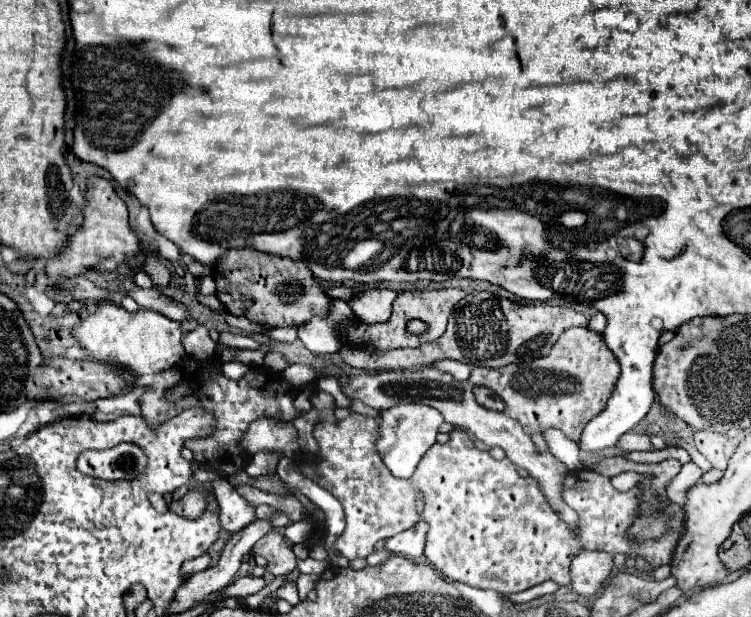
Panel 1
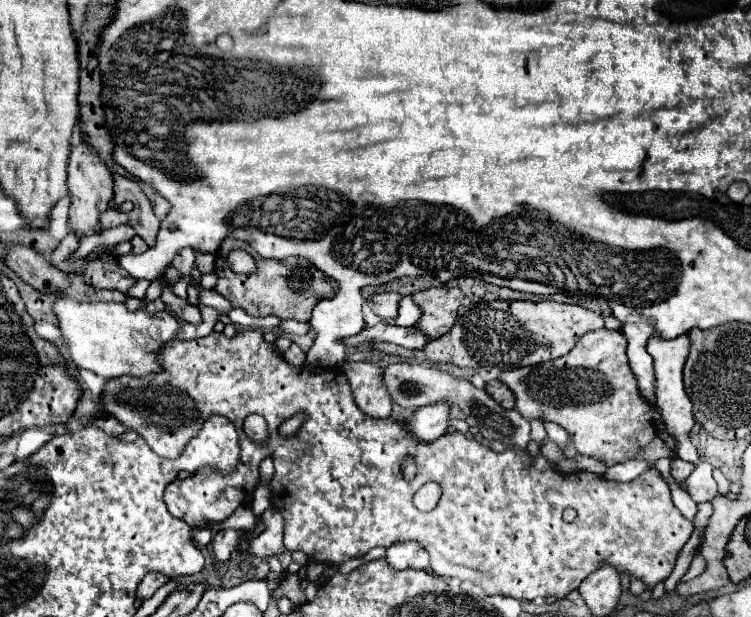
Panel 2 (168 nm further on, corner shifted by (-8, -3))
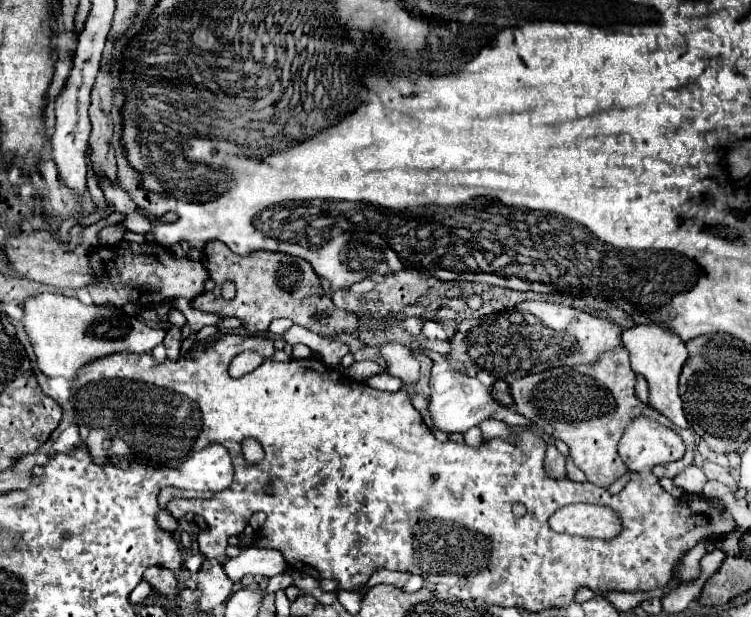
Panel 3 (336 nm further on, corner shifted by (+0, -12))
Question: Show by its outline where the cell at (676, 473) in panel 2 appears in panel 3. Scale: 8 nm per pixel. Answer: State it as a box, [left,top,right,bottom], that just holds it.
[672,466,706,494]

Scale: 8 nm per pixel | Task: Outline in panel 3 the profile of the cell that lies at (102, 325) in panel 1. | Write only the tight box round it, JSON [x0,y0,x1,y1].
[24,294,164,380]

